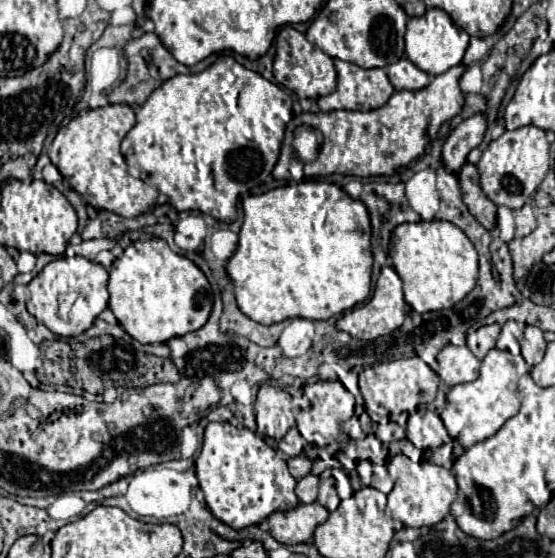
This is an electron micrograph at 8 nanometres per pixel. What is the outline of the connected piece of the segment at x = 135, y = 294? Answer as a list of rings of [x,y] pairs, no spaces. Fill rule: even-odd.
[[[152,237],[146,241],[134,241],[124,249],[124,253],[112,263],[110,267],[110,303],[108,307],[116,315],[118,323],[124,327],[124,331],[140,341],[142,345],[148,343],[166,343],[174,337],[182,337],[186,333],[198,331],[210,317],[212,305],[214,305],[214,295],[212,295],[212,285],[206,279],[206,275],[200,271],[200,267],[190,261],[184,255],[174,253],[164,239]]]

